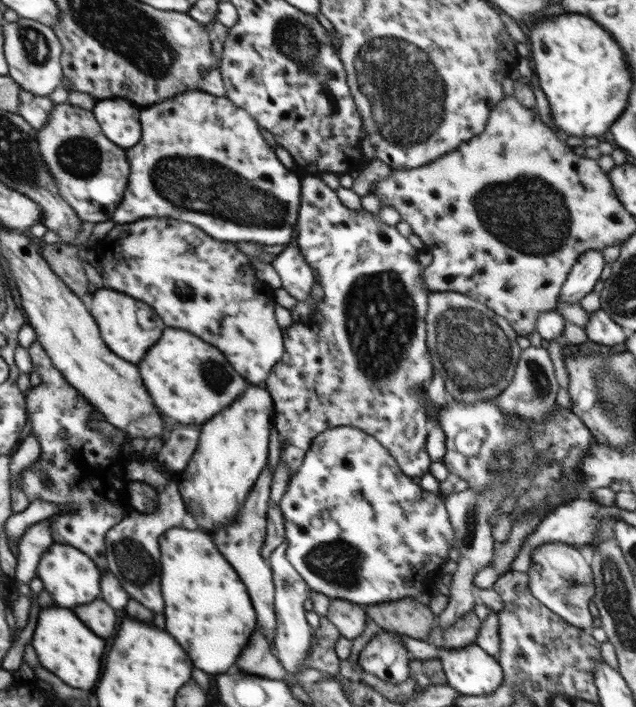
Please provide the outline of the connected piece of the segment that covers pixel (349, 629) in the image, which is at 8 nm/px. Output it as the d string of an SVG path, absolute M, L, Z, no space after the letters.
M331 599L327 617L341 636L350 640L360 636L366 626L364 607L342 599Z

